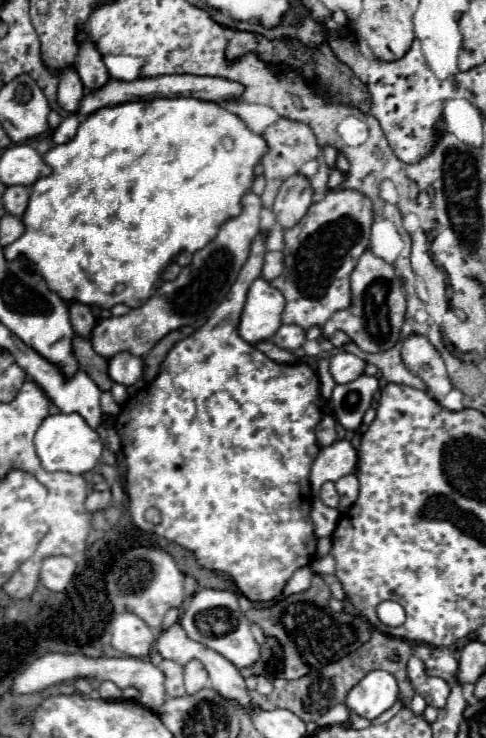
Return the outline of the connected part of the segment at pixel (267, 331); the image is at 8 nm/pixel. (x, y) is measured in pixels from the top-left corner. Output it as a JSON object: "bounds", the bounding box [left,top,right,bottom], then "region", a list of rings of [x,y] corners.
{"bounds":[238,278,284,344],"region":[[[256,278],[248,290],[248,298],[242,310],[238,332],[240,336],[250,342],[258,344],[268,340],[276,334],[282,326],[282,310],[284,310],[284,296],[276,288],[268,284],[264,278]]]}

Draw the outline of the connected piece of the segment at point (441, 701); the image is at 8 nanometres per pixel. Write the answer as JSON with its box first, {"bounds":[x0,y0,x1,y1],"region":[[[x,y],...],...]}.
{"bounds":[416,676,450,708],"region":[[[426,676],[424,682],[420,680],[416,684],[416,692],[426,700],[428,706],[442,708],[446,704],[446,698],[450,694],[450,688],[448,688],[448,682],[446,680],[434,678],[434,676]]]}

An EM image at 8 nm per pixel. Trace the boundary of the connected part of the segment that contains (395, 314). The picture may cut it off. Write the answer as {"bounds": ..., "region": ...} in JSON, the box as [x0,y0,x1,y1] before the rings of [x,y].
{"bounds":[322,250,406,352],"region":[[[366,250],[358,264],[354,266],[350,274],[350,290],[352,290],[352,302],[348,308],[338,310],[324,326],[322,336],[328,340],[334,330],[342,330],[350,336],[352,342],[356,342],[364,352],[382,352],[398,344],[400,340],[400,326],[404,322],[406,314],[406,296],[400,280],[394,274],[394,268],[386,264],[384,260],[376,258],[370,250]]]}

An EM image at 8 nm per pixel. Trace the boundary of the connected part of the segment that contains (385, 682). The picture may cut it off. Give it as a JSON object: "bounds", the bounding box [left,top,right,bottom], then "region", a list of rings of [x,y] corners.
{"bounds":[344,670,398,720],"region":[[[372,670],[368,672],[344,698],[350,712],[362,718],[374,720],[398,700],[398,684],[390,672]]]}

